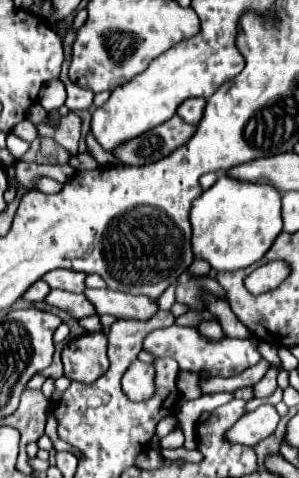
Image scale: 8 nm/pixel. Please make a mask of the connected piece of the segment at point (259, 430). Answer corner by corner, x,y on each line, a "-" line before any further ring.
262,404
260,408
246,414
244,418
240,418
238,424
232,426
232,430
228,432
228,440
254,446
266,436
270,436
276,430
278,422
280,422
280,416
276,408
272,404

